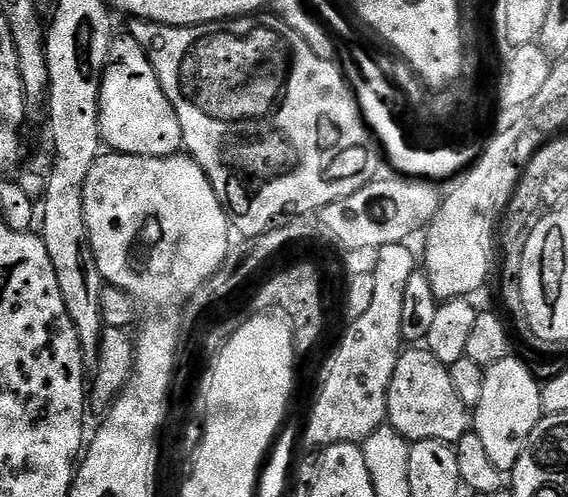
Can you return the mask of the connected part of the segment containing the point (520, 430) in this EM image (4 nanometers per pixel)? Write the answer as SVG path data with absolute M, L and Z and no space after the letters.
M515 355L507 356L502 362L494 362L484 373L485 384L482 385L482 399L474 410L474 430L478 434L479 440L486 446L486 455L494 461L494 466L502 473L511 473L512 468L518 462L530 434L534 434L534 426L538 426L540 417L545 415L542 406L540 390L541 381L536 381L536 376L523 364L516 360Z

